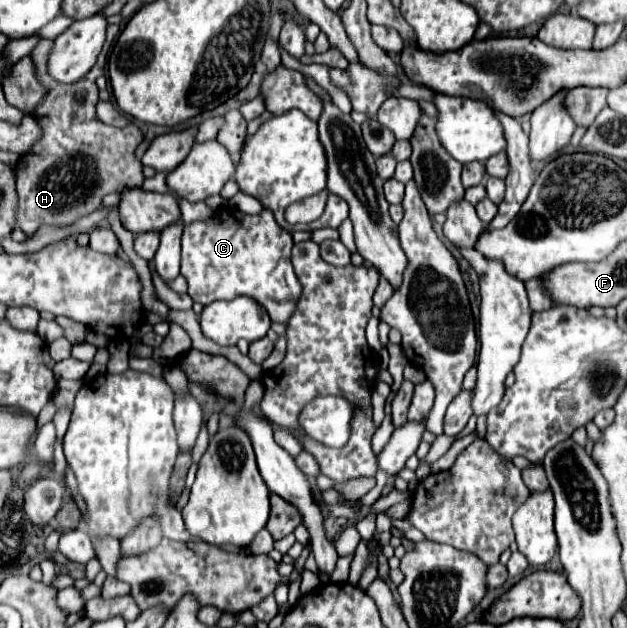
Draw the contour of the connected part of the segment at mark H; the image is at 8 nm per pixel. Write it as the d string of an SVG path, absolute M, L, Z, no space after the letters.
M109 27L107 31L109 39L103 53L99 55L99 61L95 63L91 73L87 73L81 81L73 85L57 85L45 73L45 53L49 53L49 45L53 45L53 41L41 39L31 51L35 75L39 83L47 89L47 93L45 97L41 97L39 105L31 113L33 117L37 117L43 135L29 147L29 151L21 155L17 167L17 227L21 227L29 237L35 235L37 229L43 225L73 225L77 219L103 207L105 195L113 191L141 187L143 183L143 167L135 159L135 149L143 141L143 133L139 131L139 127L109 127L101 123L95 115L95 105L99 101L99 89L95 85L95 79L103 75L109 43L117 35L113 27Z

